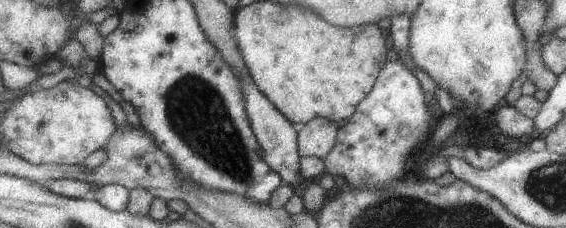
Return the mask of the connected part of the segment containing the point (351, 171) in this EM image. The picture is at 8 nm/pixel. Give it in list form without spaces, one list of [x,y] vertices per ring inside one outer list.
[[[390,53],[388,59],[382,64],[382,68],[380,68],[380,72],[378,72],[376,81],[368,95],[360,100],[353,116],[346,120],[346,124],[342,128],[337,128],[336,142],[330,148],[330,152],[321,160],[324,172],[333,178],[337,176],[344,178],[349,187],[353,188],[386,186],[394,180],[406,179],[410,174],[405,175],[402,171],[404,164],[406,164],[410,152],[428,134],[428,124],[430,124],[431,117],[425,108],[423,91],[418,80],[410,70],[406,70],[397,62],[394,54]]]

